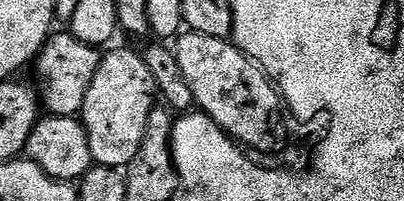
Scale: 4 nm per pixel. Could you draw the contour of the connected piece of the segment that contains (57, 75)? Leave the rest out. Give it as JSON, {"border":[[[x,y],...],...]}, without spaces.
{"border":[[[69,31],[55,32],[49,37],[36,58],[45,112],[56,117],[78,117],[84,107],[88,87],[92,87],[92,79],[96,79],[102,58],[103,54],[95,46],[80,43],[80,39],[76,39]]]}

